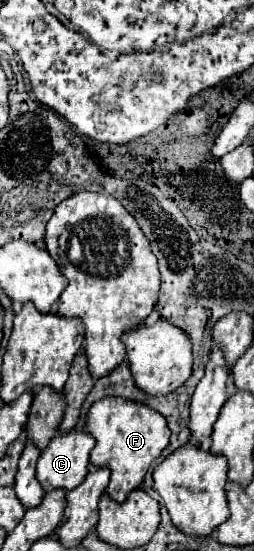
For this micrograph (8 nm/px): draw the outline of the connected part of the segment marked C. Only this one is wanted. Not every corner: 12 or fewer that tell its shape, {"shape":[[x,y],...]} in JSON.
{"shape":[[58,430],[38,458],[44,490],[76,488],[94,438]]}

